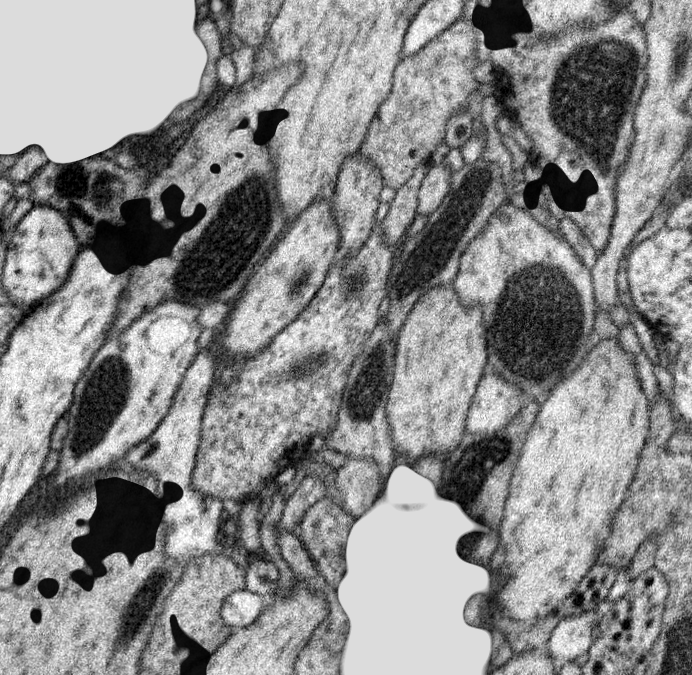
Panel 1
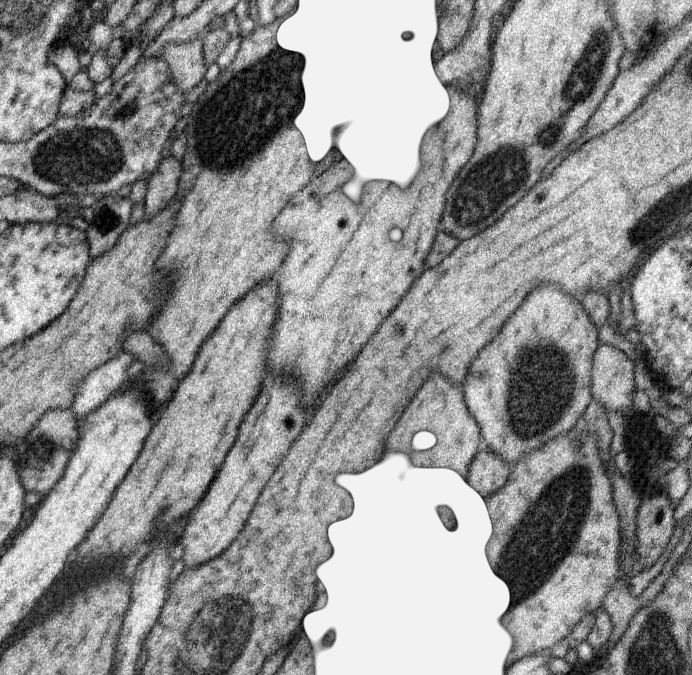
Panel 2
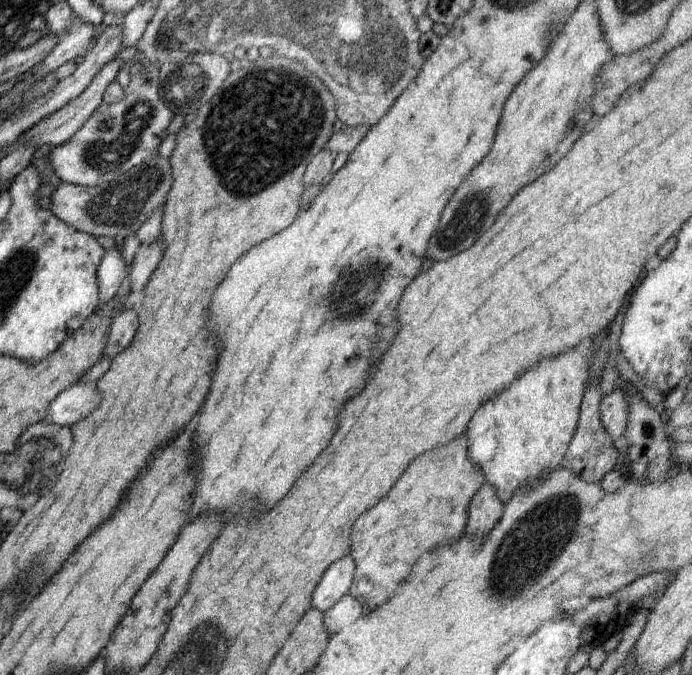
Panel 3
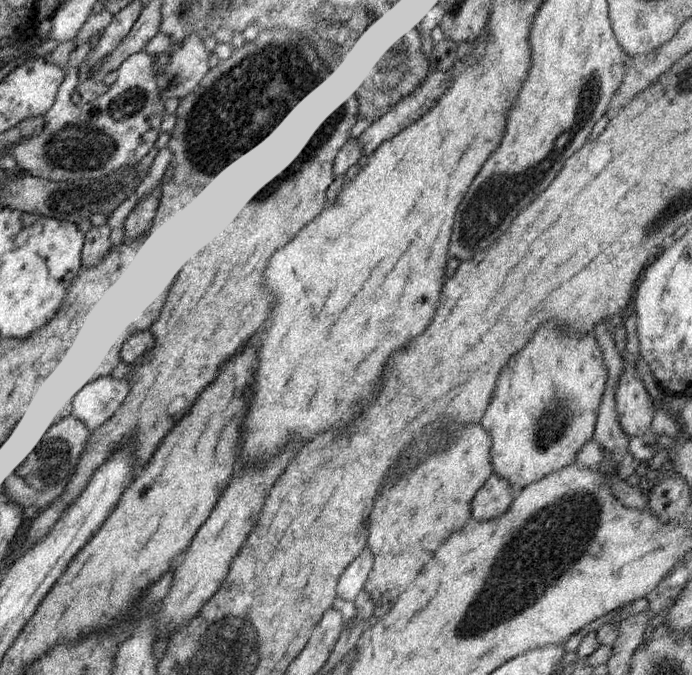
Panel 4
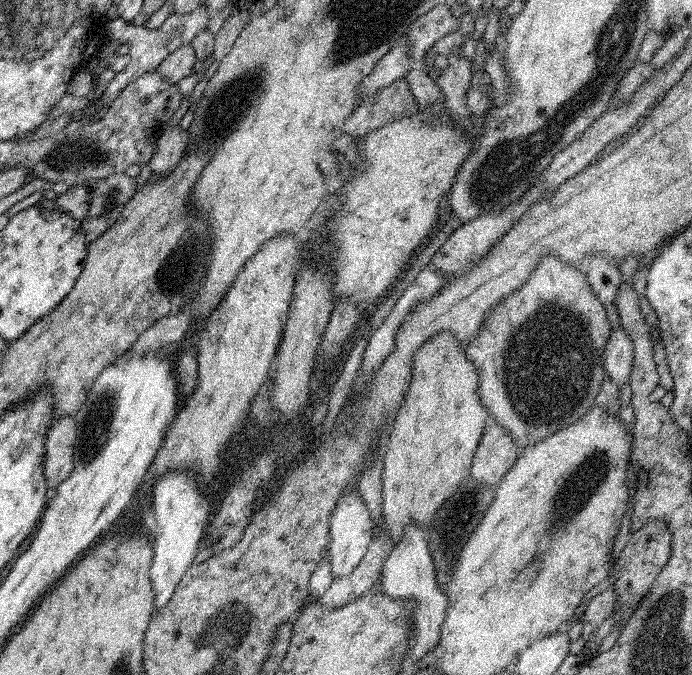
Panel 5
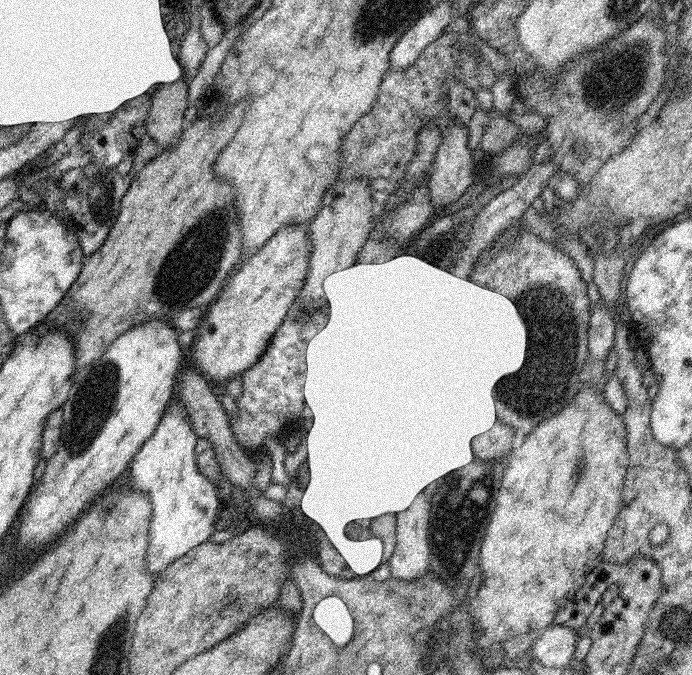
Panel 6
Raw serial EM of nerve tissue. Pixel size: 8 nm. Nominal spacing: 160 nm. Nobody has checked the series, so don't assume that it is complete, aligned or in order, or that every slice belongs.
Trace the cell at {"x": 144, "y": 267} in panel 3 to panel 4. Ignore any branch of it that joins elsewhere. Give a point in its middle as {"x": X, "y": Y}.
{"x": 138, "y": 221}

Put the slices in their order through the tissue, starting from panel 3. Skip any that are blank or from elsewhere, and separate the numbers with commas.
3, 4, 2, 5, 6, 1

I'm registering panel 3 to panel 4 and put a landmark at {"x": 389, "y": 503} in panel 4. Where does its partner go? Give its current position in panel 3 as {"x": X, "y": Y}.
{"x": 382, "y": 497}

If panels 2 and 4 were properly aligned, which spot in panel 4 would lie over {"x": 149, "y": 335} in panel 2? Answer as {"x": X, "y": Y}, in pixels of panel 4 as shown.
{"x": 161, "y": 345}

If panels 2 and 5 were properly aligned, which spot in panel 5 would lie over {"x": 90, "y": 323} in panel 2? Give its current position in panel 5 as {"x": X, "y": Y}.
{"x": 97, "y": 316}

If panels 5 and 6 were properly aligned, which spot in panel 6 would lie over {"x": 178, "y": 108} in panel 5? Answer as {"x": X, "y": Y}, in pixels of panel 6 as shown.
{"x": 169, "y": 109}

